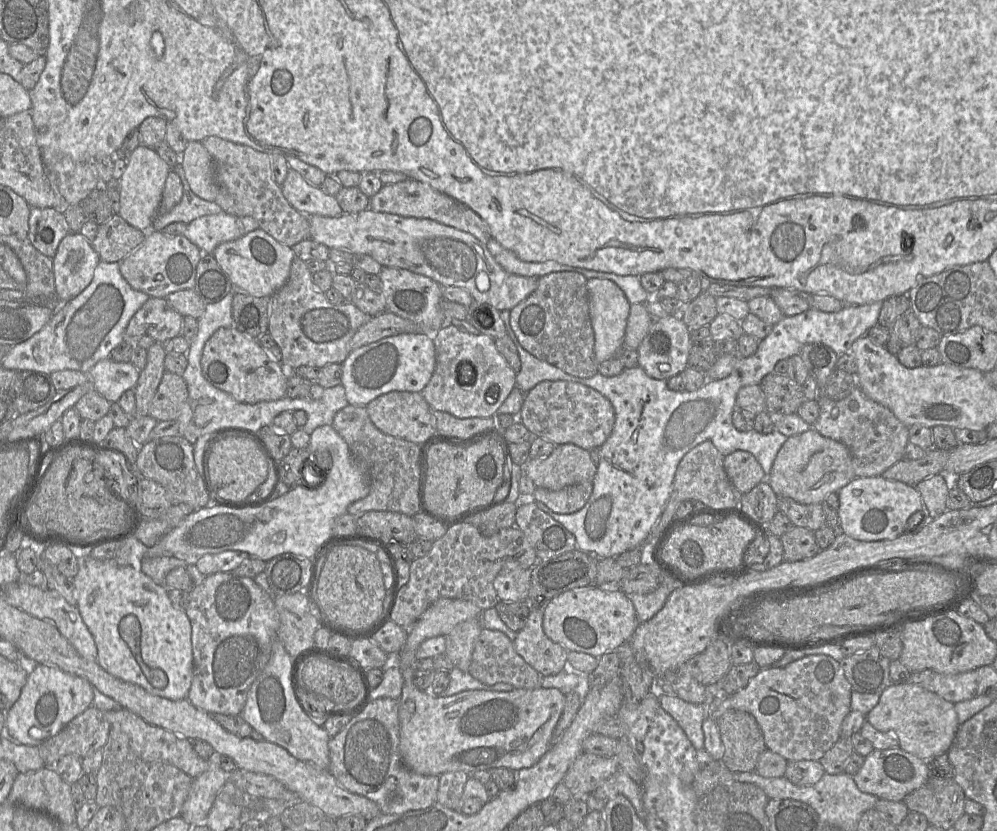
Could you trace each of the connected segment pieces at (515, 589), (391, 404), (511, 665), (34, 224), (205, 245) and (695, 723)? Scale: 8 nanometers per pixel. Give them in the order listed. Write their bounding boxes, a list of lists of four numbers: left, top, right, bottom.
[[493,563,530,601],[365,392,439,446],[468,628,543,689],[28,208,68,258],[183,211,259,254],[658,694,706,750]]

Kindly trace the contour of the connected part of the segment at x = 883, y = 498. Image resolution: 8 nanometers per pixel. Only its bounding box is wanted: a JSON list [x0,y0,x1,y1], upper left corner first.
[837,475,923,542]

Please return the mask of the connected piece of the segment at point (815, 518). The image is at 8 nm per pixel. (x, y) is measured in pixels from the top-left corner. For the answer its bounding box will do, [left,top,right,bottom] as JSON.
[778,497,826,532]

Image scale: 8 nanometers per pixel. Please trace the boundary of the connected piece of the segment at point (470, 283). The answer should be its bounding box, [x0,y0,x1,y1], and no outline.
[309,208,539,311]

